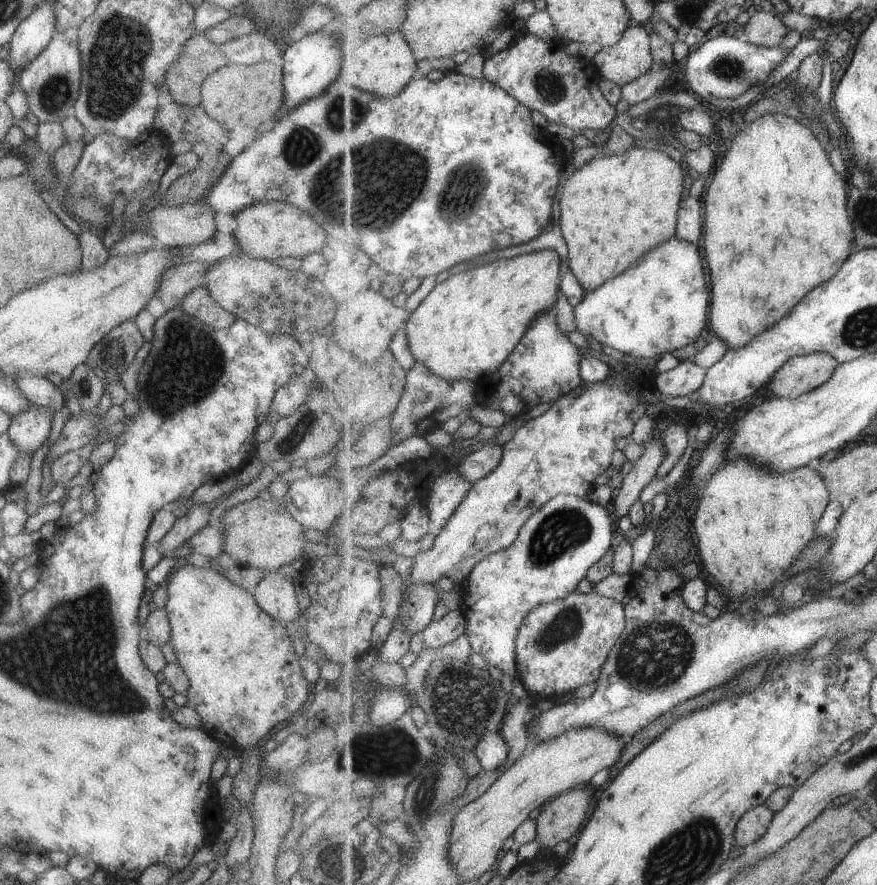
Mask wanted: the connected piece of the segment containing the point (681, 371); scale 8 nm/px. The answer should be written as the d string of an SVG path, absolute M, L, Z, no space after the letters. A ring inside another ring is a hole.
M695 362L679 363L674 369L659 373L656 376L656 386L663 394L673 398L689 396L691 392L700 391L707 372L707 369Z

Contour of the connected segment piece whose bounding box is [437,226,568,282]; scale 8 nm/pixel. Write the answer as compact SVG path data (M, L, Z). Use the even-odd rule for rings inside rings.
M549 226L549 228L547 228L539 238L532 240L530 243L504 248L497 252L491 252L491 254L485 254L485 256L477 256L477 258L475 258L475 260L471 260L471 262L455 264L453 268L443 271L443 274L439 274L439 276L437 276L437 280L439 280L439 282L443 282L444 280L447 280L451 274L459 274L460 272L465 272L465 270L485 266L485 264L489 264L489 262L493 262L493 260L496 261L506 258L515 258L515 256L519 256L520 254L529 254L534 250L541 249L554 249L555 252L559 252L559 256L561 256L562 261L565 259L567 260L568 247L561 230L558 228L551 230L551 226Z

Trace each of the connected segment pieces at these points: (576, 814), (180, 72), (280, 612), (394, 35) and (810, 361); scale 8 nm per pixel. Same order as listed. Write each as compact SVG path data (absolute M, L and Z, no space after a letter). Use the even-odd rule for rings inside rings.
M581 786L563 792L546 803L536 818L536 842L539 847L551 850L559 842L575 836L591 810L591 799L596 796L597 792Z
M203 32L194 33L185 43L185 48L179 54L179 58L167 68L163 83L167 86L169 96L171 96L176 104L183 104L183 106L193 108L201 102L200 88L205 76L211 74L211 72L215 72L215 70L225 66L227 63L227 56L221 54L219 45L213 44L211 40L207 40Z
M273 571L264 573L251 593L257 606L277 622L295 621L300 614L289 577Z
M402 30L382 32L379 36L373 35L367 42L354 51L344 51L340 56L340 68L337 81L345 84L355 84L361 90L367 90L376 96L389 98L397 96L405 86L411 82L417 70L415 51L403 36Z
M824 352L795 356L775 372L768 389L773 396L799 398L825 384L840 364L837 358Z

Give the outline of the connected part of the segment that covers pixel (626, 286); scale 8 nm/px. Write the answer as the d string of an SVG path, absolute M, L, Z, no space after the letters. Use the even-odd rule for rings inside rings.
M671 238L648 252L636 265L613 280L588 292L584 299L573 308L577 329L599 343L622 352L628 360L632 358L654 358L669 354L699 340L699 335L709 318L709 290L705 278L705 266L701 252L695 244L679 238Z

